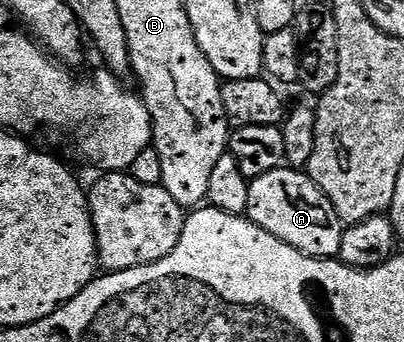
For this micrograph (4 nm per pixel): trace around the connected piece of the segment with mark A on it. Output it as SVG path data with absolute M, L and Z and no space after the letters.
M284 165L277 171L250 180L246 218L302 255L311 255L315 259L334 259L341 249L345 225L337 217L329 197L321 193L310 175L299 169Z

